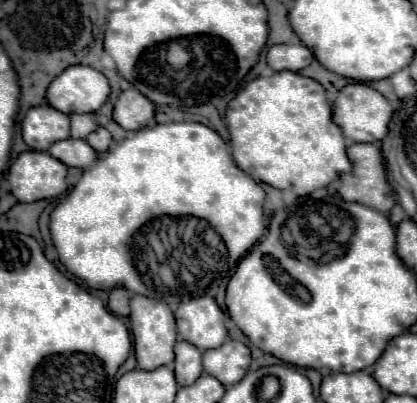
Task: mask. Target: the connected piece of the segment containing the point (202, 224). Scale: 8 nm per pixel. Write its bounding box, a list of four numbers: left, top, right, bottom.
[50,122,264,304]

